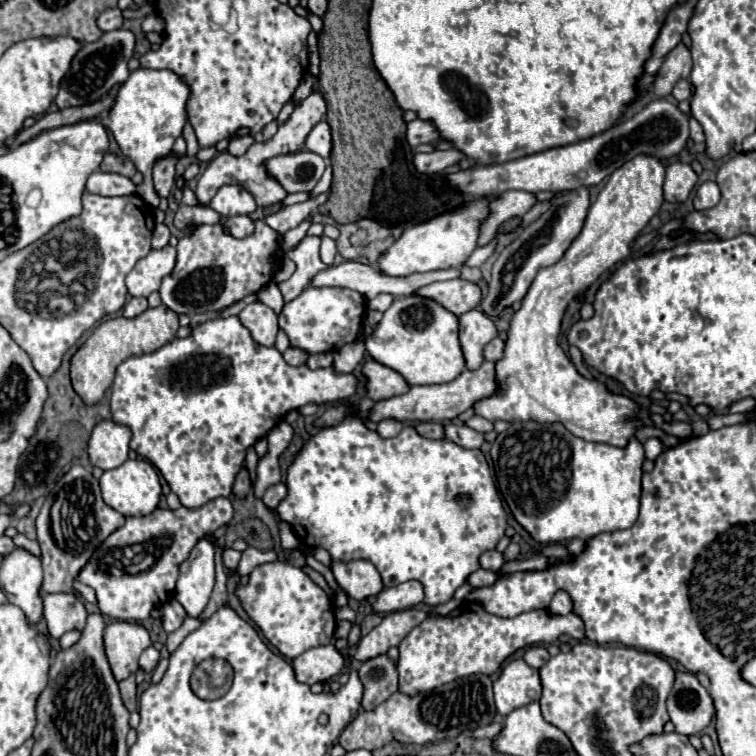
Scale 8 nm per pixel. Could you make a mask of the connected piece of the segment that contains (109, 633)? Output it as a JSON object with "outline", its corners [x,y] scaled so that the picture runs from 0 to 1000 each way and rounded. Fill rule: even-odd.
{"outline":[[[169,821],[146,824],[138,835],[138,856],[151,896],[161,901],[172,890],[180,890],[183,869],[198,853],[201,853],[198,840],[185,824]]]}

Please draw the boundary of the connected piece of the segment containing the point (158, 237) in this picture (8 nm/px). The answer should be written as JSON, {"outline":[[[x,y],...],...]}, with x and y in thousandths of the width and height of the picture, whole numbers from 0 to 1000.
{"outline":[[[206,298],[204,303],[204,311],[201,311],[201,329],[214,329],[222,324],[222,316],[225,316],[225,306],[220,298]]]}

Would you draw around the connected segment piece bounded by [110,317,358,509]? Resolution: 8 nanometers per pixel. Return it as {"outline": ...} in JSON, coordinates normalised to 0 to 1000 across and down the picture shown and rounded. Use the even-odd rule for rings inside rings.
{"outline":[[[288,419],[265,427],[249,446],[230,448],[209,464],[167,475],[153,488],[146,541],[148,554],[175,570],[172,594],[193,604],[214,626],[243,671],[259,673],[278,660],[304,657],[325,594],[333,591],[341,578],[352,578],[381,544],[407,533],[426,536],[458,530],[471,515],[474,501],[468,493],[444,493],[442,485],[418,491],[405,483],[386,485],[373,475],[368,462],[344,459],[315,419]]]}

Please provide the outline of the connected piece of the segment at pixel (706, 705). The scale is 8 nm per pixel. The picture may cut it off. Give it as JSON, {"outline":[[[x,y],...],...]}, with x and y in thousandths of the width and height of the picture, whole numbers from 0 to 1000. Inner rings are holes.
{"outline":[[[894,890],[894,901],[884,922],[884,943],[894,970],[899,972],[923,972],[939,959],[944,948],[942,922],[923,903],[921,893]]]}

